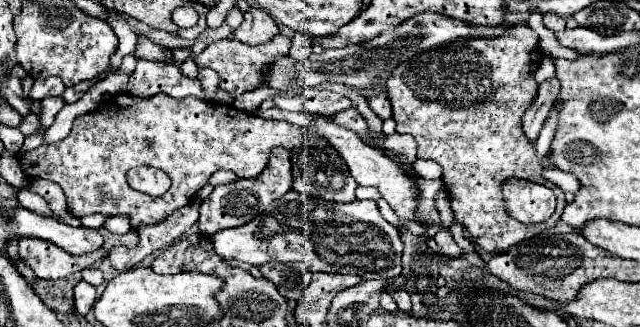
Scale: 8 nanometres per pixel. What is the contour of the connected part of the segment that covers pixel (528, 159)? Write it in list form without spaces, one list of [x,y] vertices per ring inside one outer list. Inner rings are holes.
[[[516,26],[502,36],[454,40],[450,44],[444,44],[442,48],[422,52],[422,56],[414,56],[402,62],[386,80],[386,92],[392,102],[392,118],[398,124],[396,132],[414,136],[414,140],[418,142],[418,158],[434,160],[442,166],[442,180],[450,194],[456,218],[470,232],[472,240],[486,252],[504,252],[510,246],[533,238],[546,228],[552,228],[566,206],[562,190],[550,180],[542,178],[544,168],[554,168],[552,156],[548,154],[540,160],[536,156],[534,142],[528,140],[522,130],[522,114],[534,104],[534,98],[538,94],[534,72],[540,66],[540,56],[542,54],[538,48],[538,34],[530,26]],[[510,176],[526,178],[530,182],[540,182],[552,188],[558,198],[556,212],[542,224],[526,225],[508,218],[506,210],[502,208],[500,182]]]

